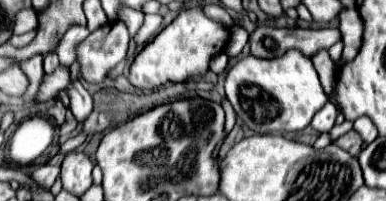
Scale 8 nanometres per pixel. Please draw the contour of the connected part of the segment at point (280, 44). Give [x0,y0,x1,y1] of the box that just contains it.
[250,27,340,59]

